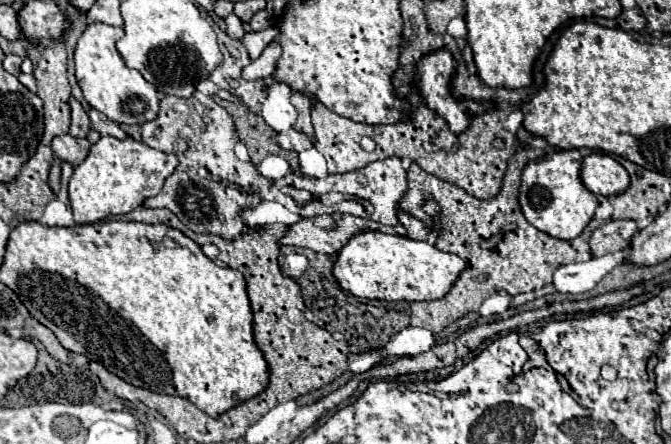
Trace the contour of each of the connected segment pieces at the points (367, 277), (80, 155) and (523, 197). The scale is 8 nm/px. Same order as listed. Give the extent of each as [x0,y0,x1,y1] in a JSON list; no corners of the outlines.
[[333,230,465,302],[51,134,91,166],[519,150,599,240]]

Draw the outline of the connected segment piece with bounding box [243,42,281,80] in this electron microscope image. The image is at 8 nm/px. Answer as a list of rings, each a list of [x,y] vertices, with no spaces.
[[[271,42],[257,60],[253,60],[247,68],[243,68],[243,78],[245,80],[259,80],[259,78],[271,76],[279,56],[281,56],[281,46]]]

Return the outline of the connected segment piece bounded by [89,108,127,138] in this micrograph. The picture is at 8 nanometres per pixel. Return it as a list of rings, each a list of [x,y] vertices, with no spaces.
[[[95,108],[89,110],[89,118],[91,118],[91,126],[99,132],[99,134],[109,134],[109,136],[115,136],[115,138],[125,138],[127,134],[119,128],[117,122],[111,122],[105,114],[97,112]]]

